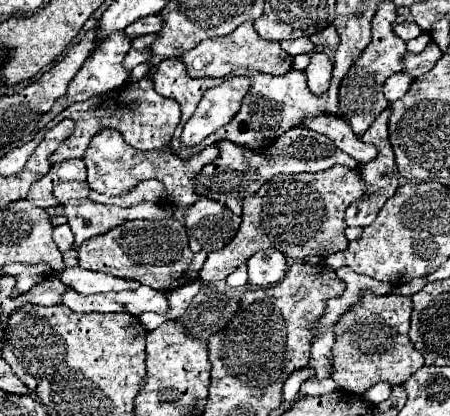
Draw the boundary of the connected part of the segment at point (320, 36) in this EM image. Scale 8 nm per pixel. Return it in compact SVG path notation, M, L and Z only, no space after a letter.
M329 25L327 29L315 33L315 35L309 37L309 39L311 39L311 43L313 43L315 47L337 47L337 45L339 45L339 37L337 37L337 31L335 31L333 25Z

